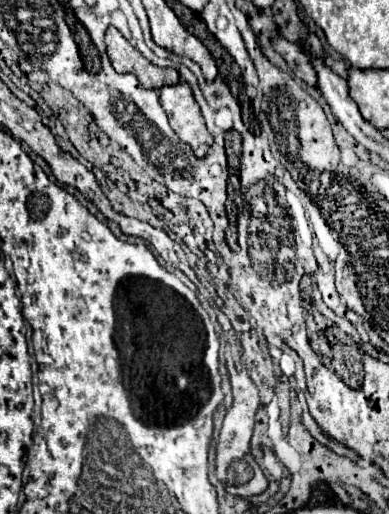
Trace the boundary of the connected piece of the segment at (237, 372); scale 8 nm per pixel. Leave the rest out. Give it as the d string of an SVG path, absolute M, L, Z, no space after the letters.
M218 311L216 317L218 317L220 327L224 329L226 343L228 343L226 345L226 367L230 371L230 383L232 383L232 395L234 395L234 405L224 417L220 439L218 439L218 445L216 445L216 477L230 495L252 497L252 495L264 493L266 487L268 487L268 479L264 477L262 469L258 467L258 463L254 461L254 457L250 453L250 437L252 437L254 415L256 415L256 409L260 405L260 397L258 397L256 385L250 381L246 367L240 365L240 355L242 355L240 353L240 341L236 339L236 333L234 333L230 321L226 319L226 315L222 311Z

